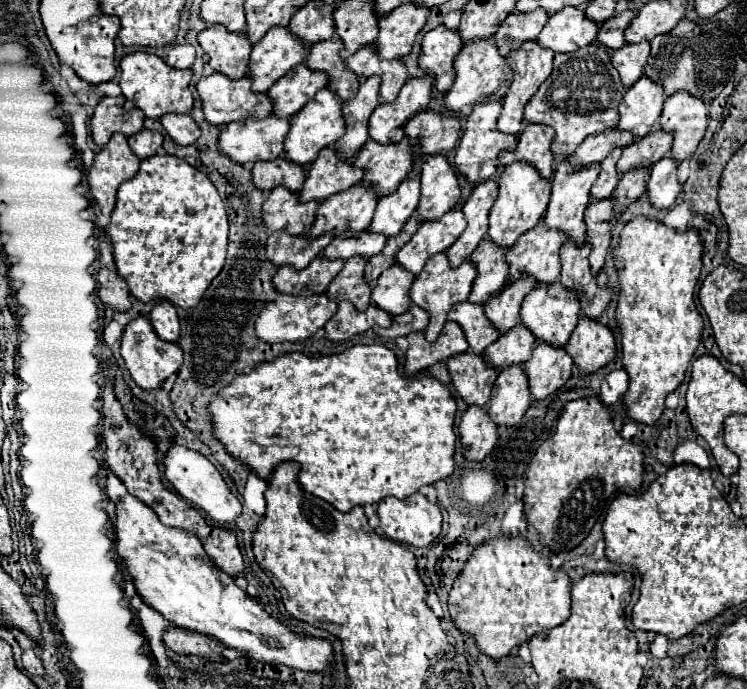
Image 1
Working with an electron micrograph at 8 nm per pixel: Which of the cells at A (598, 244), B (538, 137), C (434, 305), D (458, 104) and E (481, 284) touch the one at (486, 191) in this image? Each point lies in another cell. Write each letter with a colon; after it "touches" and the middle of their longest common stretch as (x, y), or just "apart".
A: apart
B: apart
C: touches (449, 263)
D: apart
E: touches (476, 246)

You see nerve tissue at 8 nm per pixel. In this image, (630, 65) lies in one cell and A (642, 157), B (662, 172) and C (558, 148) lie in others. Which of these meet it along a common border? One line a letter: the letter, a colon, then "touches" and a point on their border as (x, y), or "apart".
A: apart
B: apart
C: touches (617, 70)

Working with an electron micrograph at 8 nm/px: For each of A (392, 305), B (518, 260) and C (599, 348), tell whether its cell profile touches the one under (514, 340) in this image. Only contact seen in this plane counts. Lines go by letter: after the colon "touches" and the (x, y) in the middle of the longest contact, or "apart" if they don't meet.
A: apart
B: apart
C: apart

